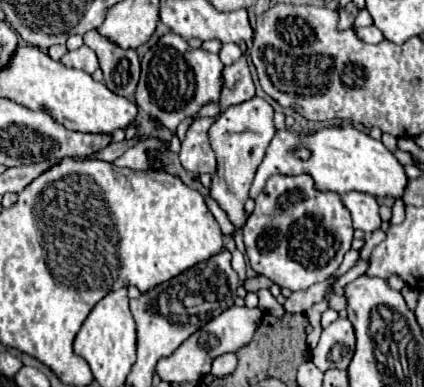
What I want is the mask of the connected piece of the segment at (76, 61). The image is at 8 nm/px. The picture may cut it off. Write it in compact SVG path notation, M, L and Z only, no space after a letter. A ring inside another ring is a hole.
M82 46L78 50L72 50L72 52L66 52L60 62L68 68L80 68L88 74L92 74L96 68L98 68L98 60L96 60L96 54L88 48L88 46Z

